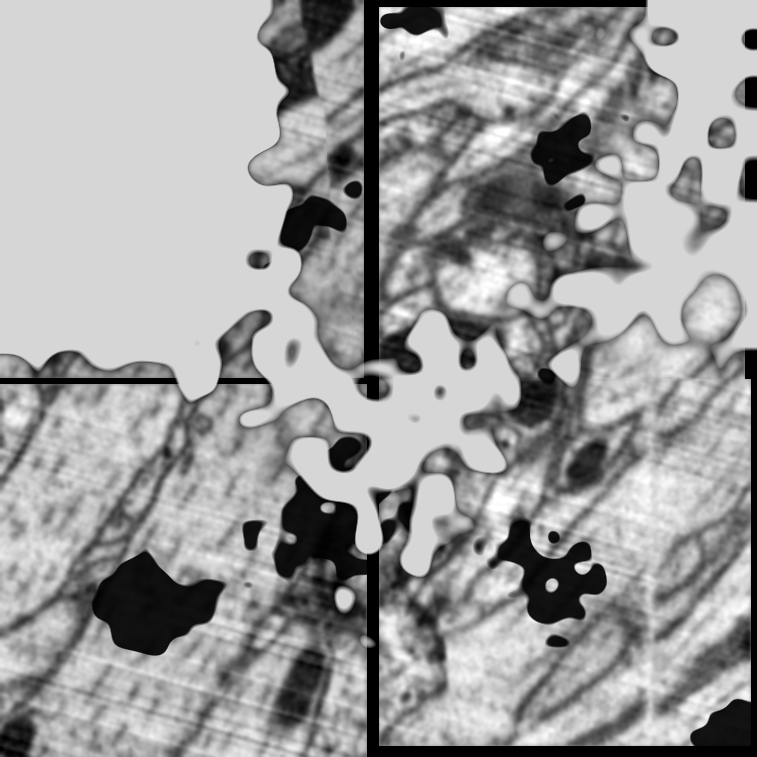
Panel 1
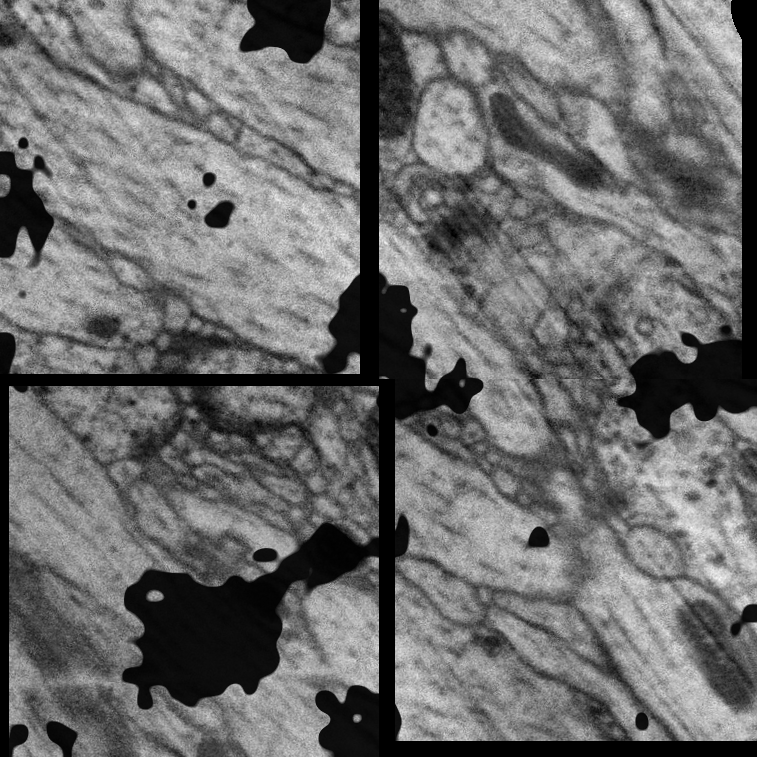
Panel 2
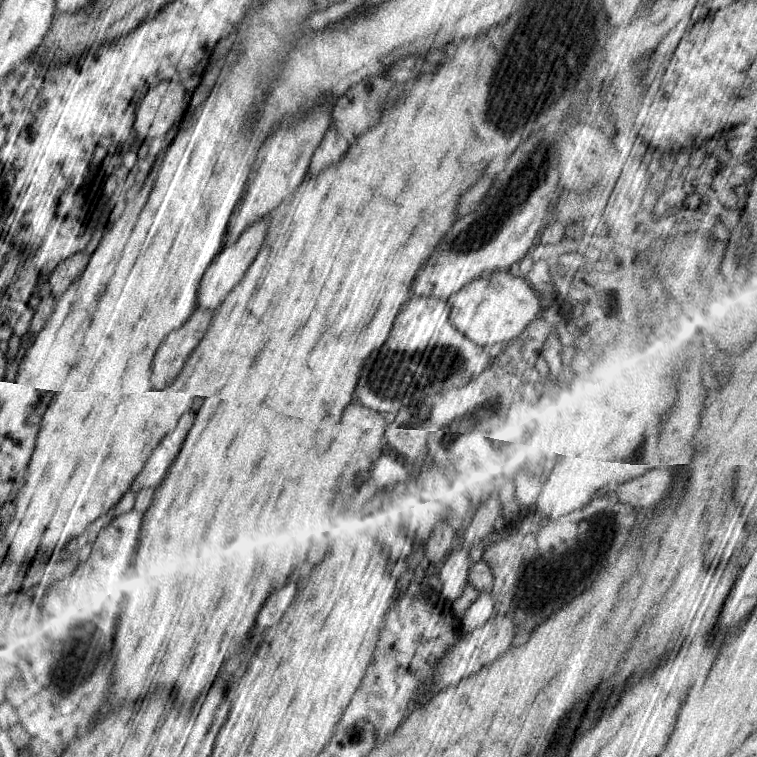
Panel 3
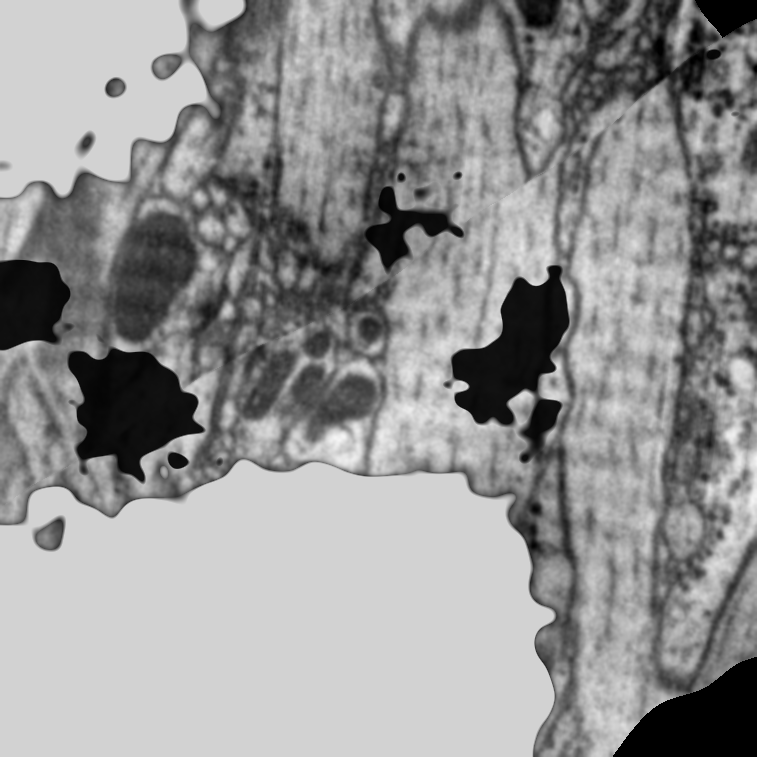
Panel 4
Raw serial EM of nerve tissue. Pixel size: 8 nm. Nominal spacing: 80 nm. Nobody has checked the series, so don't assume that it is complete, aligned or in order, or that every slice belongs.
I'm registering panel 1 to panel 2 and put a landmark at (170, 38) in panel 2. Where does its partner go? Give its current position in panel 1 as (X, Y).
(27, 579)

